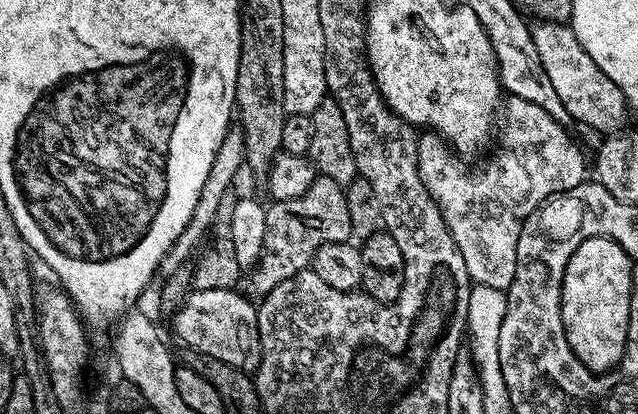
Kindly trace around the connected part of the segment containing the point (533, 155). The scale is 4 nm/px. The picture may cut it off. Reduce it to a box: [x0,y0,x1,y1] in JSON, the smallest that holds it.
[414,96,586,291]

